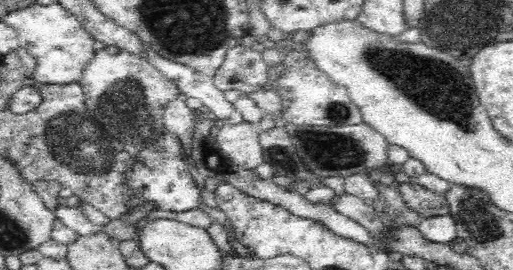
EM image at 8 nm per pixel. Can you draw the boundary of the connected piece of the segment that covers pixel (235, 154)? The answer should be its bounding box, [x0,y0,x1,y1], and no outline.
[215,121,265,170]

